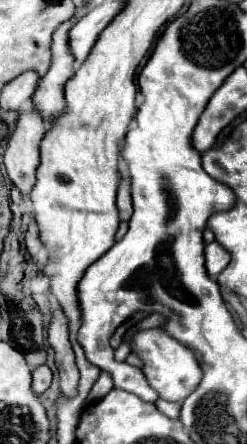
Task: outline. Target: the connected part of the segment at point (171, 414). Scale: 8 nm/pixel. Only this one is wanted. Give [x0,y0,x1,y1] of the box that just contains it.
[157,399,181,419]

